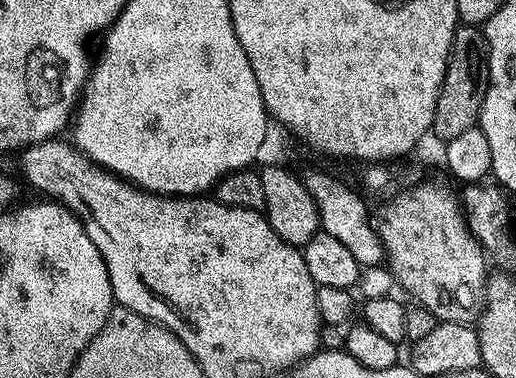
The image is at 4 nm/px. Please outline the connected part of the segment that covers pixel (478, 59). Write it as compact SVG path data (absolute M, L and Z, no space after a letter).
M461 24L452 40L446 75L442 79L438 103L434 107L431 128L434 137L436 133L440 143L446 143L457 135L462 135L462 131L477 128L487 90L488 44L484 38L484 30L474 25Z

